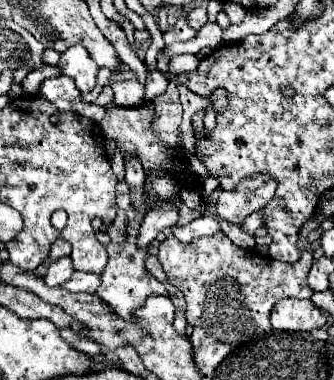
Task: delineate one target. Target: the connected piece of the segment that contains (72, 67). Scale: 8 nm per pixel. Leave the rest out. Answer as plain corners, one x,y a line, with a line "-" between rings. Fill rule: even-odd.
82,46
68,48
60,56
58,68
60,68
60,74
66,74
66,76
74,78
74,82
76,82
76,86
78,86
78,90
82,94
90,92
94,88
94,84
96,84
98,66

